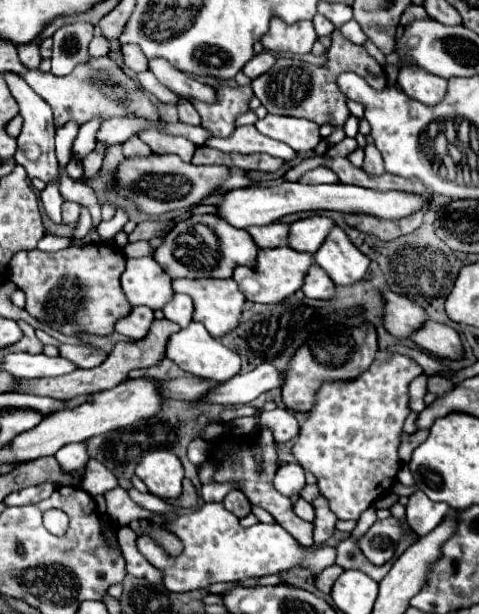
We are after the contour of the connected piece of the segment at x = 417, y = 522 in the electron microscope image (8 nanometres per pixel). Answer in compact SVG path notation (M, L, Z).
M415 490L409 496L409 502L405 506L407 522L417 532L417 536L431 532L445 518L447 512L449 512L447 504L425 498L425 494L421 494L421 490Z

